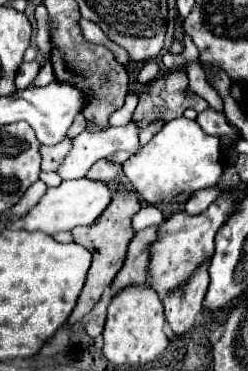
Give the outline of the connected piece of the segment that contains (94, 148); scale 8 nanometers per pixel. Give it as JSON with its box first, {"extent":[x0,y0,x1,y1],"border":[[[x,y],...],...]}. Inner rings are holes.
{"extent":[59,121,139,179],"border":[[[135,121],[123,127],[99,129],[95,133],[83,131],[81,135],[77,135],[73,139],[73,149],[59,167],[59,175],[63,179],[81,179],[87,175],[95,161],[105,159],[119,149],[129,151],[131,155],[139,153],[139,127]]]}

